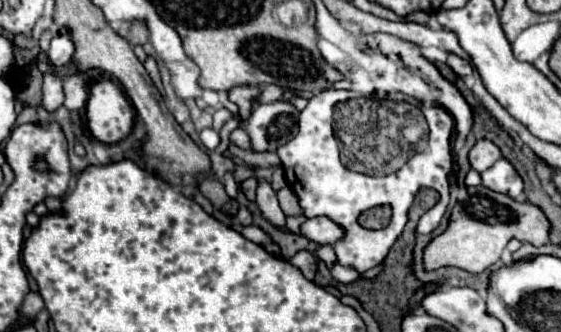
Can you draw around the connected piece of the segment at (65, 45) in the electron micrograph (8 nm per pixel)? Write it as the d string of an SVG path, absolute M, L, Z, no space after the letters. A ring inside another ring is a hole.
M59 34L51 40L51 48L49 48L49 60L51 64L57 68L57 66L65 66L67 62L73 60L73 54L75 54L75 44L73 40L67 36L67 34Z

